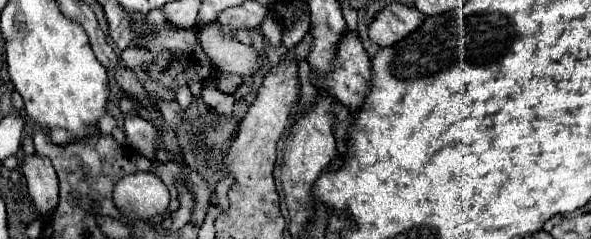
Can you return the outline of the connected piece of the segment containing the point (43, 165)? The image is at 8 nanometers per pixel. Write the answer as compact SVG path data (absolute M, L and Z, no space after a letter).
M27 155L23 159L23 175L29 185L29 195L41 213L49 213L59 201L59 181L49 157Z

